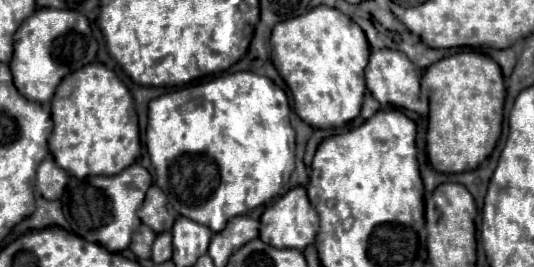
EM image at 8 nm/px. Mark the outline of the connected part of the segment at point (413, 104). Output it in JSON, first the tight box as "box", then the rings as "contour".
{"box":[364,50,429,116],"contour":[[[372,50],[368,66],[364,71],[366,88],[372,92],[372,96],[380,104],[392,104],[396,108],[406,108],[412,110],[421,116],[427,116],[429,113],[428,100],[420,100],[420,70],[408,60],[408,56],[400,50]]]}

